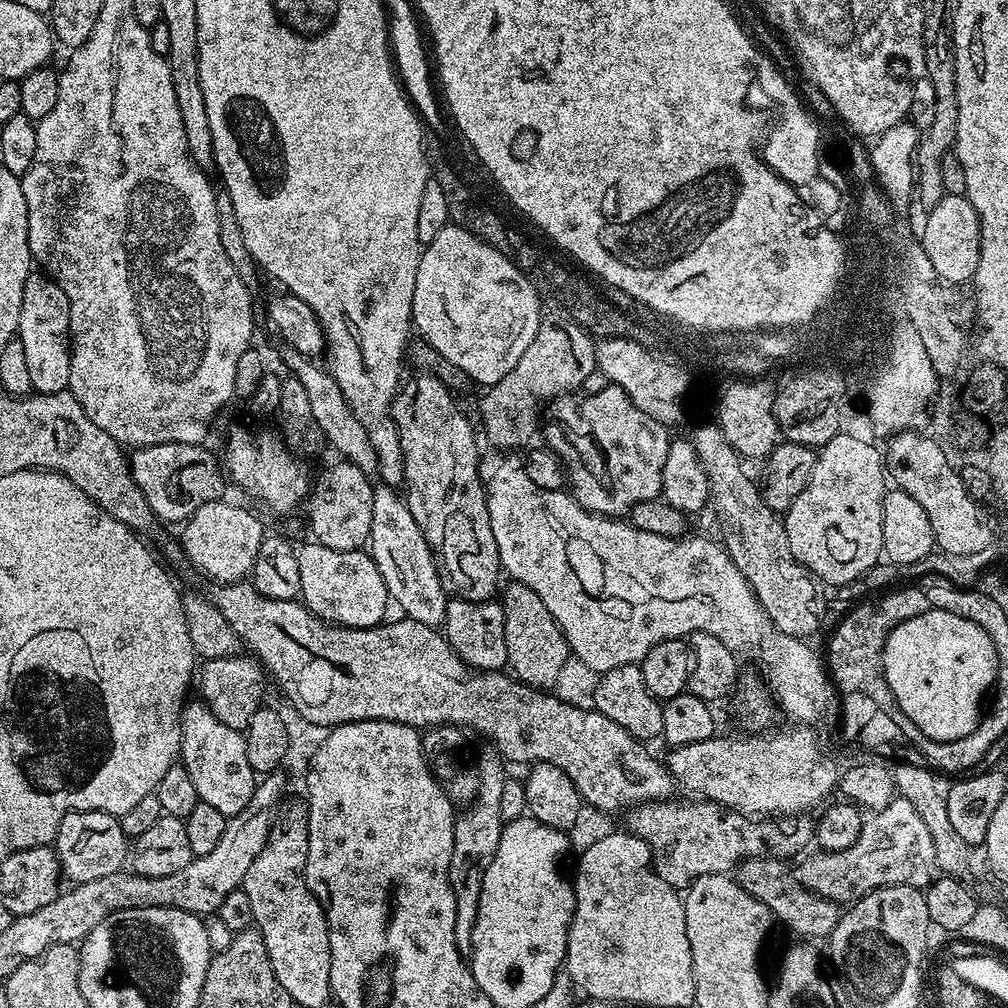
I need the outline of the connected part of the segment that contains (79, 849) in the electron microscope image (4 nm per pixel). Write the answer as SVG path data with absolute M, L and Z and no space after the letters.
M71 812L62 818L62 822L56 831L54 849L57 858L60 860L60 870L63 879L73 885L82 882L94 882L94 878L106 878L106 874L114 874L125 867L126 861L130 856L130 837L122 830L117 817L106 814L105 812Z

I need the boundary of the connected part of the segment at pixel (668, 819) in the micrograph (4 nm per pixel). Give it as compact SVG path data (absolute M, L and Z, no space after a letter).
M684 798L688 800L650 800L647 804L637 804L627 813L627 831L642 838L652 851L652 867L669 886L677 890L687 889L689 884L706 874L728 874L735 864L748 860L751 856L764 856L768 860L787 861L787 856L796 856L808 843L816 839L817 821L811 820L811 815L787 817L786 822L776 818L753 818L743 812L725 810L719 804L699 798Z

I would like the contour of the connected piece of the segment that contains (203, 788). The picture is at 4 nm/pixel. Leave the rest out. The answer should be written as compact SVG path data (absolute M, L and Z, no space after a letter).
M189 703L184 709L184 719L180 721L184 733L180 739L178 760L194 781L197 801L215 806L224 816L231 818L250 802L258 774L250 766L250 758L246 758L245 733L226 726L226 722L218 722L207 703L199 703Z

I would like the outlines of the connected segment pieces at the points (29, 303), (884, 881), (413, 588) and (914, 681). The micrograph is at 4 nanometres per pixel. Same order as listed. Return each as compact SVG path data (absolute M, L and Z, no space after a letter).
M33 274L26 278L26 286L22 290L18 339L22 342L22 350L26 350L26 366L30 370L33 389L46 394L65 391L70 382L72 357L70 302L55 280L47 274Z
M897 798L891 800L891 802L885 806L881 812L869 815L869 820L866 819L860 825L860 833L857 836L857 840L846 849L838 850L837 852L828 852L823 850L816 850L816 853L801 866L799 875L802 877L802 883L804 887L812 889L818 896L824 897L825 900L832 900L835 904L841 906L851 905L853 902L862 899L866 894L870 894L874 890L879 888L885 888L886 886L898 886L899 884L905 884L906 886L914 886L921 890L927 889L928 885L932 883L934 877L937 875L938 869L936 867L936 851L934 850L934 838L930 836L930 830L926 828L926 822L922 820L918 814L918 810L914 808L910 801Z
M378 482L373 485L373 500L372 500L372 520L371 520L371 532L368 541L368 552L371 556L375 565L378 566L378 572L382 575L382 580L386 583L387 592L389 594L389 599L396 605L396 603L400 606L401 612L407 619L412 619L414 621L422 622L423 625L430 625L432 627L439 627L445 618L445 610L448 605L448 595L445 589L443 588L443 584L441 584L441 579L439 577L439 573L437 572L437 566L435 564L434 555L431 552L428 544L426 544L426 540L424 539L424 535L422 535L422 530L420 530L420 526L416 524L416 520L414 520L410 510L407 506L407 501L400 495L400 497L395 493L397 492L391 485L385 484L383 482Z
M929 607L928 611L902 622L886 638L884 670L886 682L896 699L902 714L918 726L926 738L942 743L966 738L980 724L984 695L996 686L999 674L999 658L991 641L989 629L983 623L975 624L966 618L948 614L944 610Z

